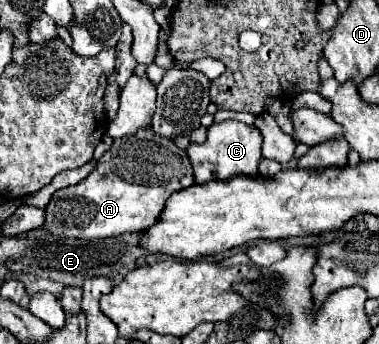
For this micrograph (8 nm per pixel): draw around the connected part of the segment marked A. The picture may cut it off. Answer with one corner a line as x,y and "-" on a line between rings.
152,128
138,130
136,134
130,134
130,138
116,138
114,144
106,150
106,154
98,160
98,168
92,170
80,184
54,192
50,204
46,206
44,228
62,238
84,238
84,240
110,238
124,232
142,232
154,226
154,222
158,222
164,210
164,202
170,198
172,192
184,190
192,184
194,174
186,150
176,148
176,144
170,138
154,134

